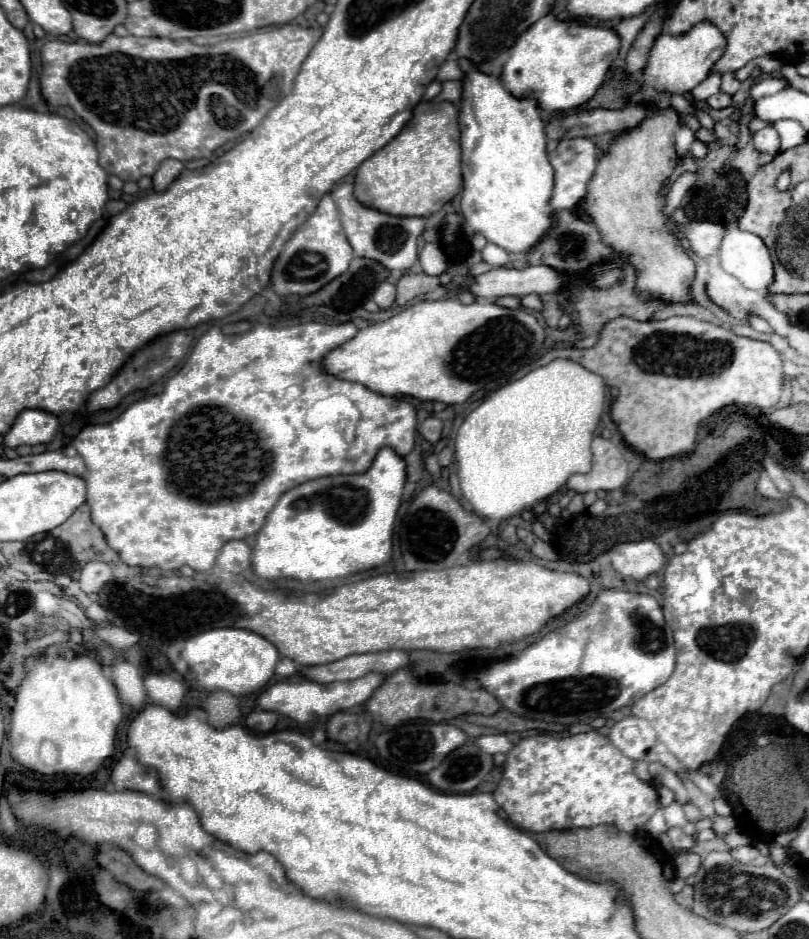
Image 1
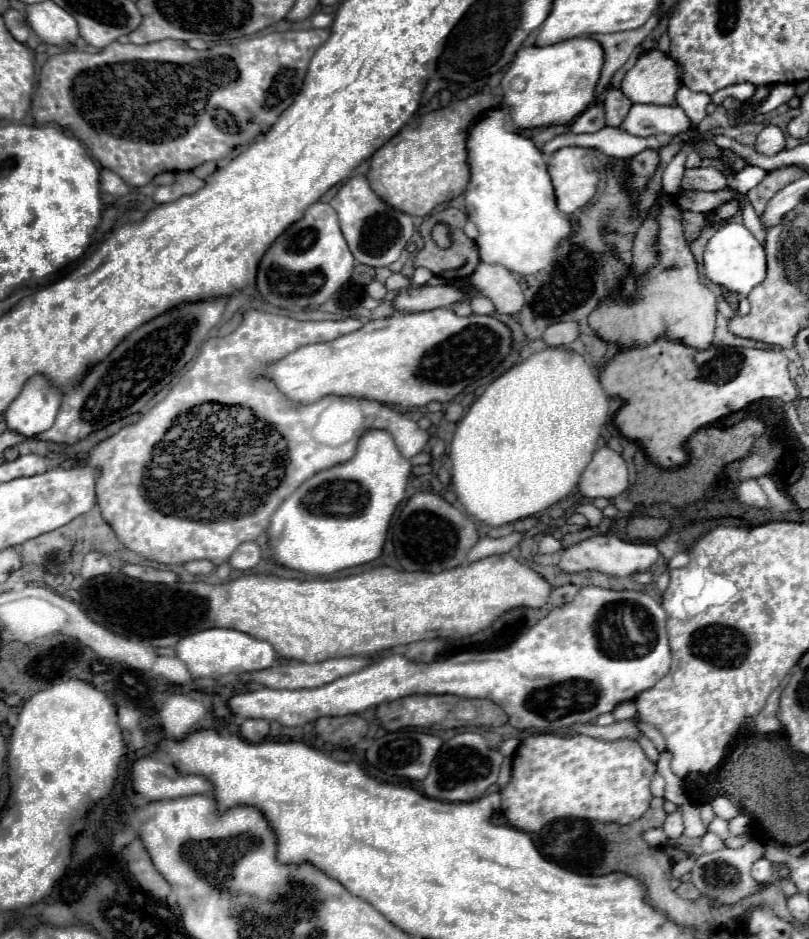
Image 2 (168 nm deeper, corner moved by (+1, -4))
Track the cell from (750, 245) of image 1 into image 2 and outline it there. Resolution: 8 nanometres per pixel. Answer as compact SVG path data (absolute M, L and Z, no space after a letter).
M728 222L716 230L708 240L704 250L704 274L710 282L724 286L730 292L748 296L754 286L758 286L766 276L766 254L764 246L752 236L748 228L736 222Z

